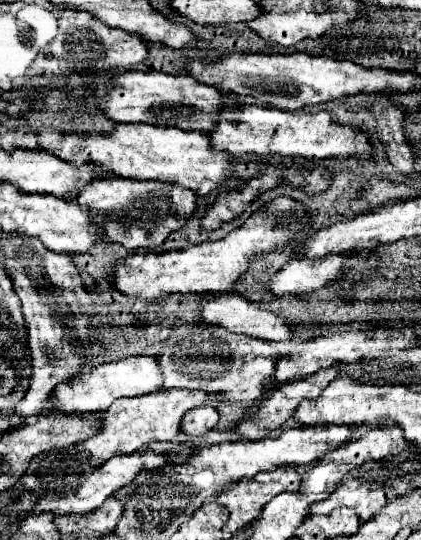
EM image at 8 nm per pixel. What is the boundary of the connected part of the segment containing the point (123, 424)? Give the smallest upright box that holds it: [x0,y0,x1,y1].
[77,390,219,464]

